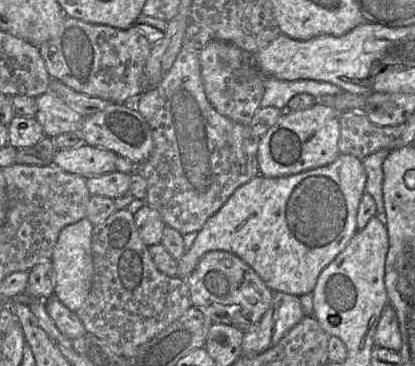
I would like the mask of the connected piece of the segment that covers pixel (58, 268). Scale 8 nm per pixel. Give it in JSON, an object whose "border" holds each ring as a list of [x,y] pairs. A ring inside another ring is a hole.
{"border":[[[87,218],[65,226],[59,233],[50,259],[56,274],[54,295],[72,312],[77,312],[82,307],[91,288],[93,228],[94,225]]]}

